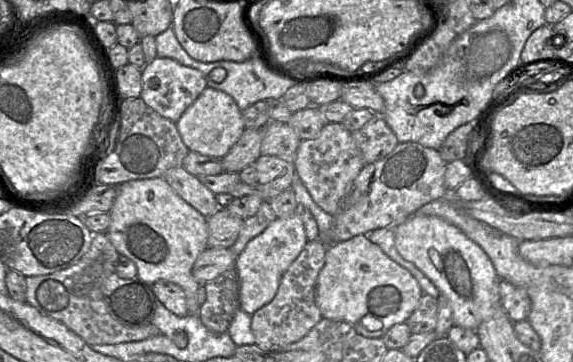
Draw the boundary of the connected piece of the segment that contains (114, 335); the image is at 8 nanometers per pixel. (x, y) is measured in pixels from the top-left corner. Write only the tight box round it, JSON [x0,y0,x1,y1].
[26,233,159,346]

